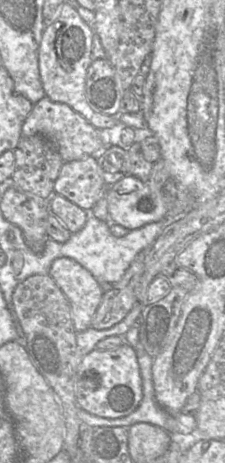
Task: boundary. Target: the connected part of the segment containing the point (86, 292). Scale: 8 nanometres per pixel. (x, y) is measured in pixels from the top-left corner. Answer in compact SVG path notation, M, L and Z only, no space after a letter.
M68 257L55 259L48 274L70 303L76 332L90 328L104 293L101 284L87 269Z

